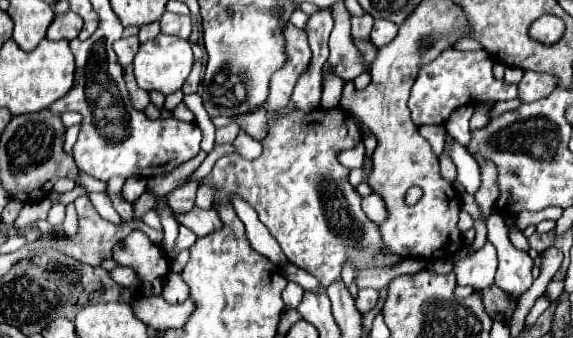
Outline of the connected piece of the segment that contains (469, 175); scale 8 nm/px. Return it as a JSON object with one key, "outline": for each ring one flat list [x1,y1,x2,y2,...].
{"outline":[[445,141,445,147,449,147,449,155,453,159,453,163,457,165,457,179,465,185,467,193,475,195,479,185,481,185,481,177,479,177,479,165,477,161,455,141,449,145,449,141]]}

